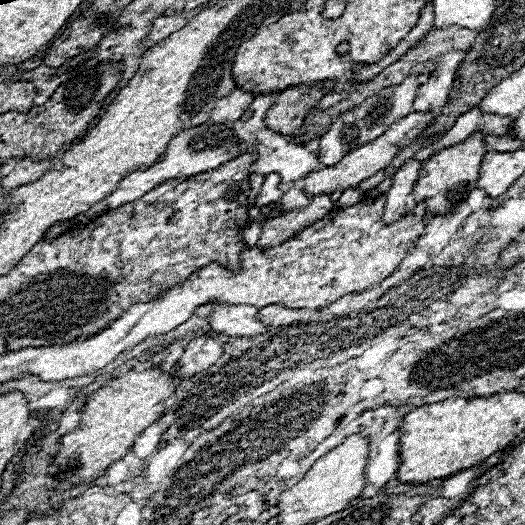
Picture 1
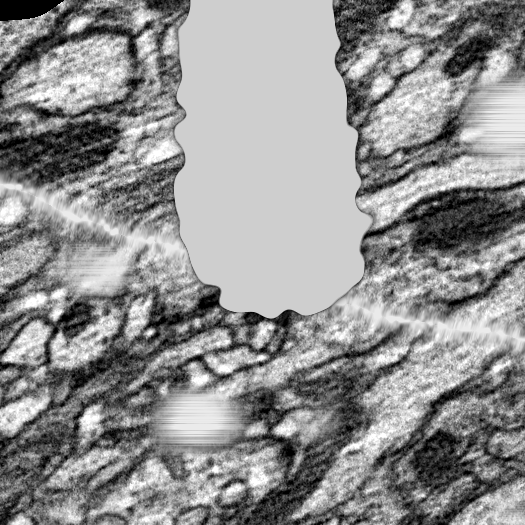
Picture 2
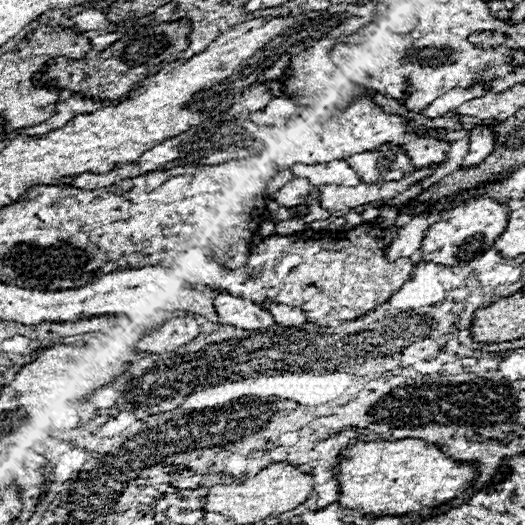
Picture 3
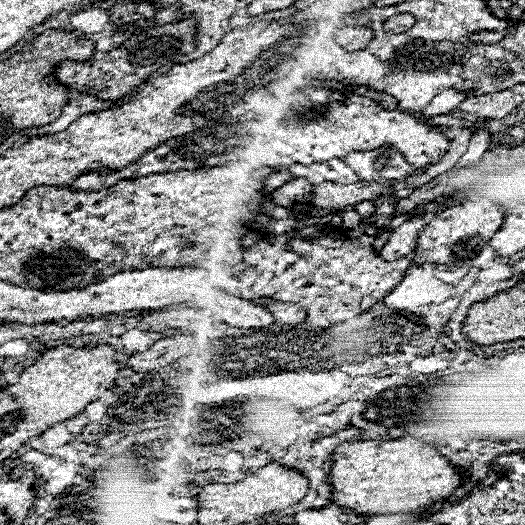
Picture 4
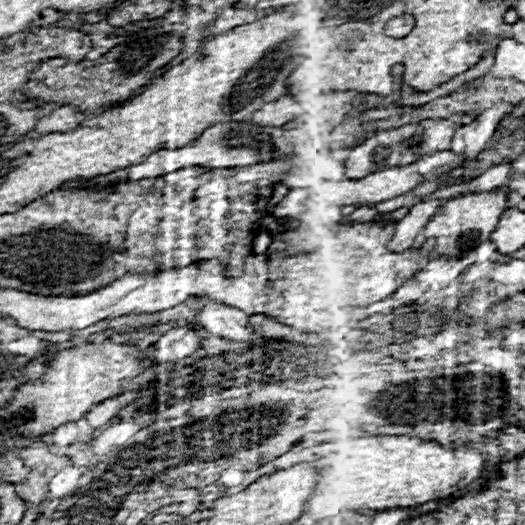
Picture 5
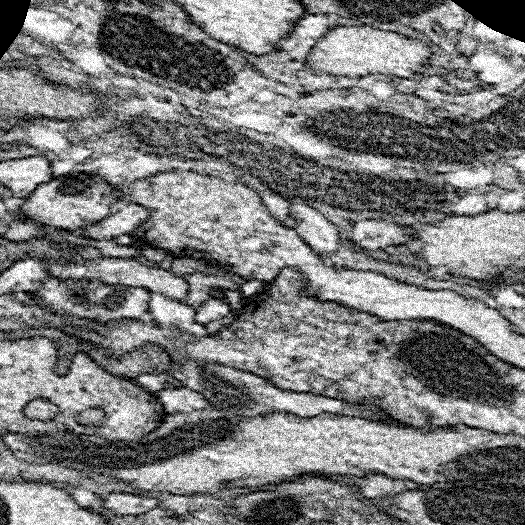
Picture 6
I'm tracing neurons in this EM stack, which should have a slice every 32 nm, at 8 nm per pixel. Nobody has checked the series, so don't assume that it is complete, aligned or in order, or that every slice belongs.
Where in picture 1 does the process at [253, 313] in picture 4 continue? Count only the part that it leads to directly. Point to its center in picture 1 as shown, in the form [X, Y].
[237, 320]

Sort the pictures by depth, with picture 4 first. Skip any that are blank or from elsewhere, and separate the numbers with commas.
4, 3, 2, 6, 5, 1

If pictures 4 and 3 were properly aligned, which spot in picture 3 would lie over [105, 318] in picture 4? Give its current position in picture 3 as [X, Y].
[103, 317]

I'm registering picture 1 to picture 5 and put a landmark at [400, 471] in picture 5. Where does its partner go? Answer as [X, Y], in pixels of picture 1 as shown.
[453, 435]

